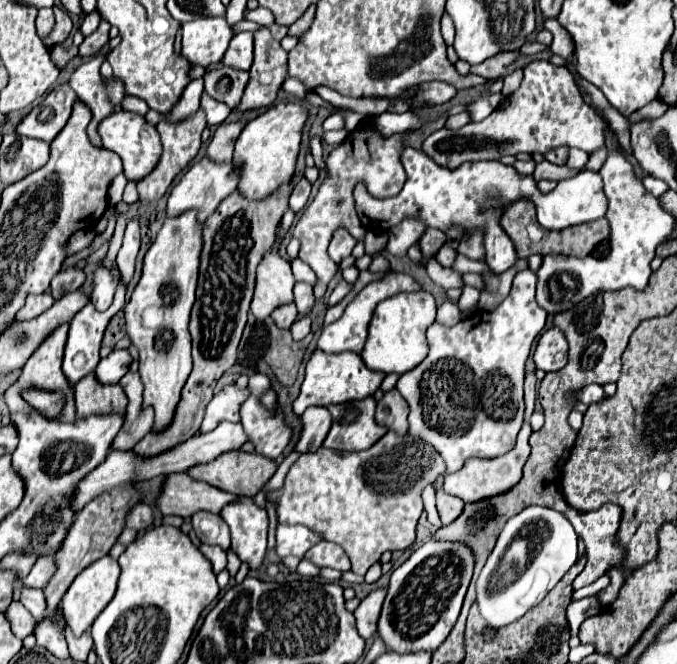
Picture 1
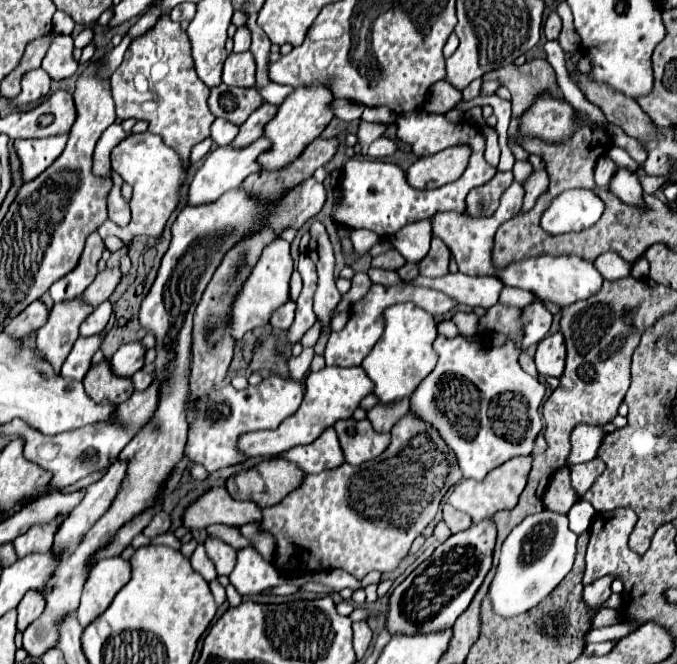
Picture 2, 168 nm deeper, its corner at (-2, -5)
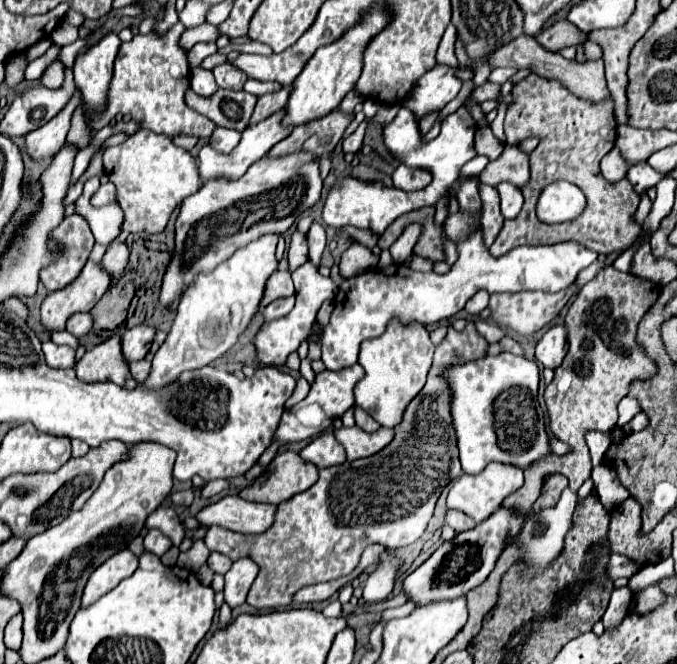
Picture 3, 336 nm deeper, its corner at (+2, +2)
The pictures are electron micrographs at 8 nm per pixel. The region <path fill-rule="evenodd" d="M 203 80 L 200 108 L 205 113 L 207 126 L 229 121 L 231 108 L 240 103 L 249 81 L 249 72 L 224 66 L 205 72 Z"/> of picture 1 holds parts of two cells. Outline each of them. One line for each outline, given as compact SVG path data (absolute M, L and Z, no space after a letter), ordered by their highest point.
M224 66L205 72L203 80L203 92L209 93L210 98L214 98L215 101L234 108L240 103L249 81L249 72Z
M202 92L202 96L200 96L200 108L205 113L207 126L220 125L229 121L231 107L227 107L226 104L220 101L215 101L214 98L210 98L209 93Z

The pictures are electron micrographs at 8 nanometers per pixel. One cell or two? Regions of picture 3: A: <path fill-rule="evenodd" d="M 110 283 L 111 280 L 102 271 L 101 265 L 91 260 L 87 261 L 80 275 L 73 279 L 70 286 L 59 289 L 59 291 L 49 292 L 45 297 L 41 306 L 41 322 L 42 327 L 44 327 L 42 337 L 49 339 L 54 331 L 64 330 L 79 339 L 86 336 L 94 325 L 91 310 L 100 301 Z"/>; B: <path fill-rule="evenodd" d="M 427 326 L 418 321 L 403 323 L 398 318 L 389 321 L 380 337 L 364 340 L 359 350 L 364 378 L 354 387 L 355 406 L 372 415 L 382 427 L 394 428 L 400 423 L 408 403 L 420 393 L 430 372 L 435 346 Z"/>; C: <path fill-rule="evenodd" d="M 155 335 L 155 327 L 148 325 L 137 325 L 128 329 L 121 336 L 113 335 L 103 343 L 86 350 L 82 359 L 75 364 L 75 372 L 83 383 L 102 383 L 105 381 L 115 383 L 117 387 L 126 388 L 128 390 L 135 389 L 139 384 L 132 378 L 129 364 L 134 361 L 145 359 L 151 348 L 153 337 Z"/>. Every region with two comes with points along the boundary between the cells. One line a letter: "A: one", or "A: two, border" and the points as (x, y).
A: two, border (90, 312), (76, 312), (66, 322), (65, 329)
B: one
C: two, border (121, 336), (120, 353), (129, 363)

